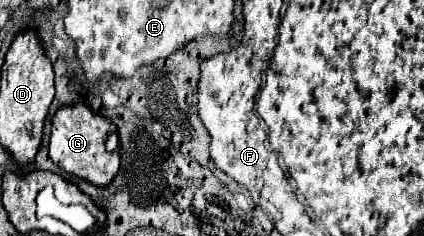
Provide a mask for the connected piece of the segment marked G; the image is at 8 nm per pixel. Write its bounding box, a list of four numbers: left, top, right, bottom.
[49,103,121,187]

